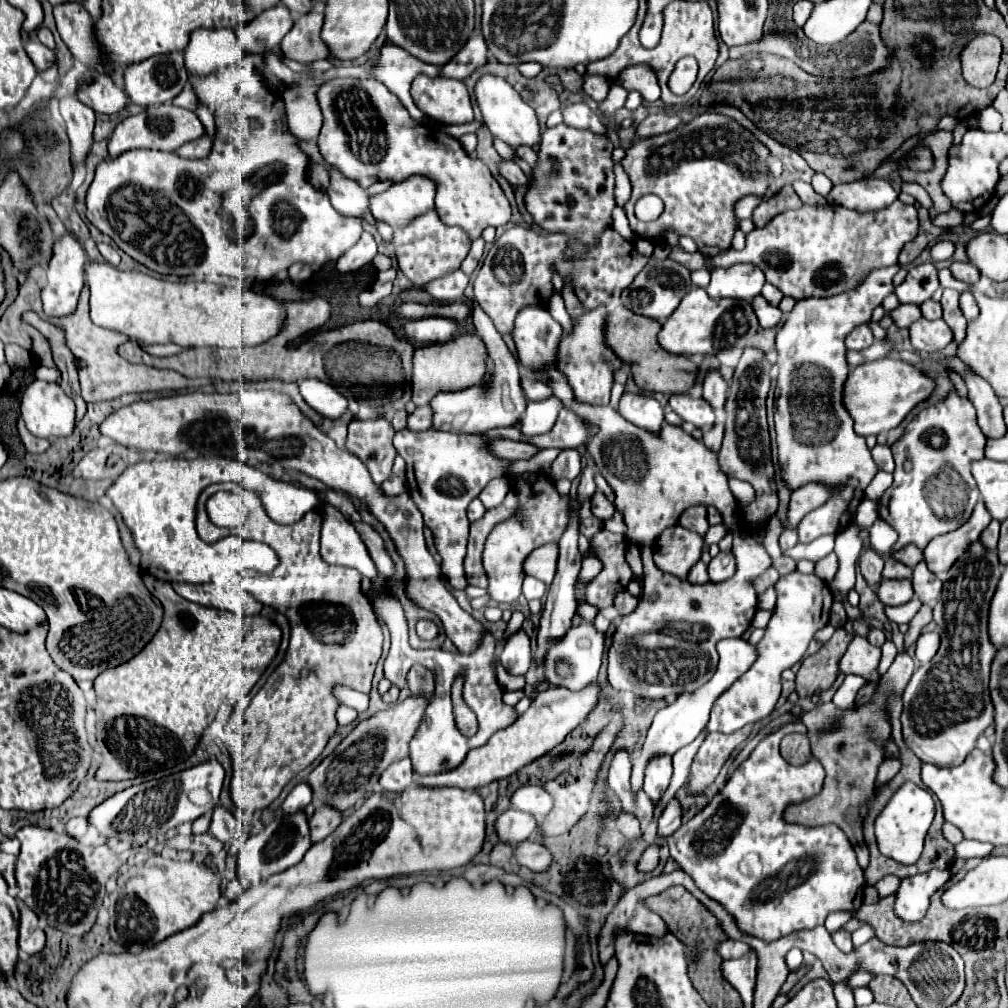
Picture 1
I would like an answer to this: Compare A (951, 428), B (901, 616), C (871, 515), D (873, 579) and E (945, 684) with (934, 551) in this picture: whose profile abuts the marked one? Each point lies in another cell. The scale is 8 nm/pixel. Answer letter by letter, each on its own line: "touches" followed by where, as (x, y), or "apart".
A: touches (957, 527)
B: apart
C: apart
D: apart
E: touches (960, 556)

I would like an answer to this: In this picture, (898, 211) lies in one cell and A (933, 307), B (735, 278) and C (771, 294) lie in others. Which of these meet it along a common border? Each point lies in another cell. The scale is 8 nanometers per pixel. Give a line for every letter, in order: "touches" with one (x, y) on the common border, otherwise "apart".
A: apart
B: touches (745, 262)
C: touches (776, 287)

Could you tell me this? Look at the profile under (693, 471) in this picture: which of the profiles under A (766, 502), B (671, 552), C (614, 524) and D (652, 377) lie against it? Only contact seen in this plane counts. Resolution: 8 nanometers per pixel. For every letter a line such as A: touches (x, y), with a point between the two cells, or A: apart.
A: touches (720, 466)
B: touches (661, 533)
C: touches (623, 519)
D: apart

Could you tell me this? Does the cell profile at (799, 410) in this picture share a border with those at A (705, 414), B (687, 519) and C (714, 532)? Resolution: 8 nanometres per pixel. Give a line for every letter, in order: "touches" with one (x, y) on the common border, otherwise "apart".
A: apart
B: apart
C: apart

